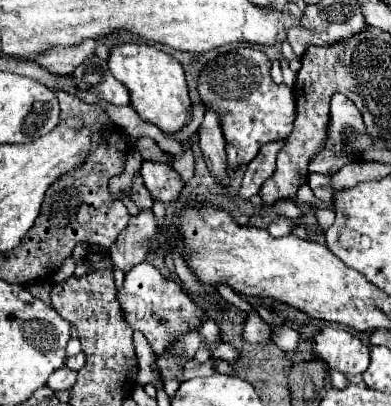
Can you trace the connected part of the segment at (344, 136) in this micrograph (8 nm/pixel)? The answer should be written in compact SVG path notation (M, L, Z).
M335 93L331 99L331 127L329 127L329 141L327 147L317 153L309 163L309 173L335 173L343 165L351 163L355 159L355 153L361 153L371 147L371 137L365 131L365 125L361 121L361 113L349 101L343 93Z

